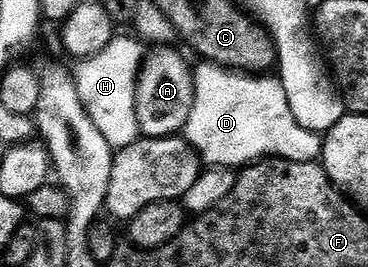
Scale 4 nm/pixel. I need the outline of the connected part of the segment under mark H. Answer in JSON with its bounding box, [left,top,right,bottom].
[74,36,146,151]

